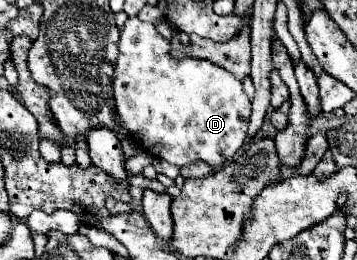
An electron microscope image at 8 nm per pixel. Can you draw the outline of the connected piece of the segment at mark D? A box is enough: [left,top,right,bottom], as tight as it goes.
[114,17,250,169]

